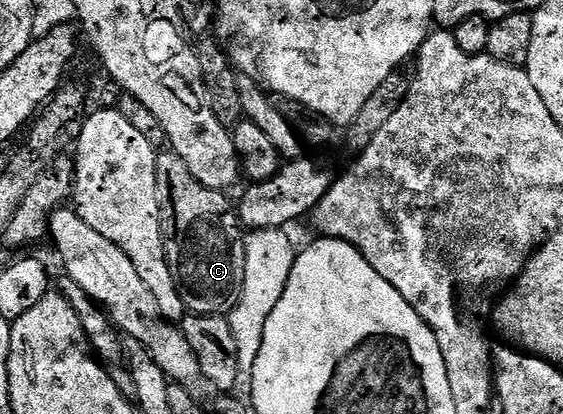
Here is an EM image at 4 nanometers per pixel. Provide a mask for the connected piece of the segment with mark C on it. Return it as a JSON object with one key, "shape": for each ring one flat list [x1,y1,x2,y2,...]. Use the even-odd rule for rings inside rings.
{"shape":[[163,151,158,154,156,159,156,181,157,195,159,196,160,209,160,227,163,230,164,251,167,252,168,265,172,269,173,279,176,281,177,291,180,293,181,299,184,301,184,307,187,311,200,317,227,317,237,307,238,297,241,295,242,284,245,283,245,263,246,263,246,243,245,229,240,224,239,214,236,206,231,205,231,201,227,198,226,192,210,189,201,183,197,183,197,179,193,179,193,175,189,171,189,167,185,167,185,159,181,159,181,155,170,151]]}

